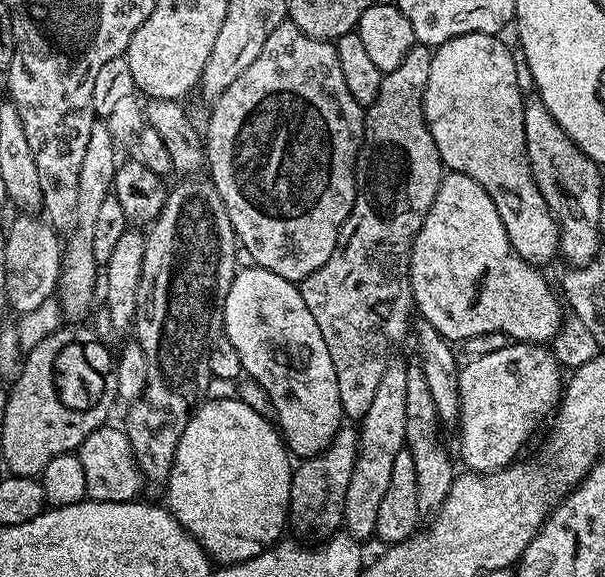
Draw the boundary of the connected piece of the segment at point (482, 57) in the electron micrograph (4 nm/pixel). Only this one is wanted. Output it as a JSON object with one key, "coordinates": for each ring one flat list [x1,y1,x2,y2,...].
{"coordinates":[[480,32,461,34,449,42,438,45,432,51,429,82,425,82,423,95,425,122,441,154,444,169,464,172,469,178,515,176,515,200,527,200,527,204,523,204,519,212,527,212,531,220,547,220,551,217,551,211,547,209,543,195,537,190,531,168,527,165,525,118,523,117,525,95,523,96,522,90,519,89,521,68,517,63,516,53,514,56,499,39,498,35,490,36]]}

